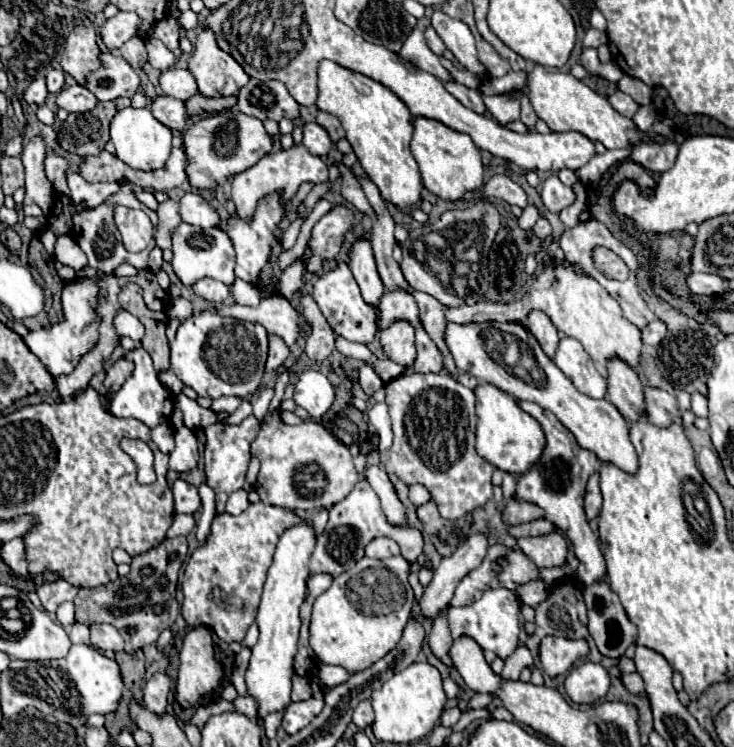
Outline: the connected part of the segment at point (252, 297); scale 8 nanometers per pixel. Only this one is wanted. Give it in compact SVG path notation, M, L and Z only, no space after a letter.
M237 279L237 281L233 283L233 287L231 287L231 293L233 293L233 297L235 297L235 301L237 301L239 305L257 307L257 305L259 305L259 301L261 301L257 287L255 287L253 283L247 283L247 281L243 281L243 279Z

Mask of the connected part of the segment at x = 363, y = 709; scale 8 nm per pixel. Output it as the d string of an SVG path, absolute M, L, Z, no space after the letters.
M361 701L355 711L353 711L353 723L359 727L359 729L365 729L373 723L373 707L369 701Z

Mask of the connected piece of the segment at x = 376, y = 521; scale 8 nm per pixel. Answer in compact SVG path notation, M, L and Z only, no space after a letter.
M363 479L353 487L353 491L343 501L339 501L337 505L331 507L327 527L325 527L323 535L317 539L315 551L309 561L311 575L327 573L331 577L339 577L341 573L353 569L357 565L357 561L365 555L365 545L375 537L393 537L393 541L401 547L401 555L409 563L413 563L423 553L421 533L413 527L391 527L381 511L379 497L369 487L369 483Z

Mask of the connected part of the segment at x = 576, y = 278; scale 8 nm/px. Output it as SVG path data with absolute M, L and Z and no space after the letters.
M551 257L545 259L541 273L535 277L533 285L527 293L513 301L513 303L493 303L493 301L477 301L475 305L461 305L461 307L447 307L445 319L455 323L483 323L483 321L523 321L529 311L539 309L551 317L555 327L569 337L581 341L585 351L591 355L597 371L607 377L607 359L611 355L619 355L631 367L639 365L641 353L641 331L623 319L619 311L619 303L589 275L579 275L573 265L569 263L555 263Z

